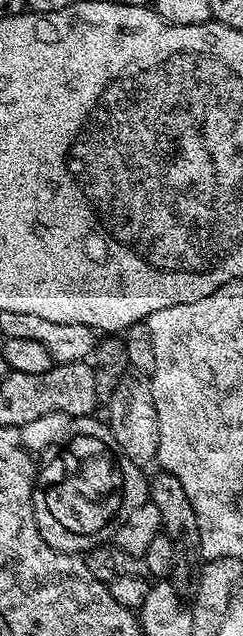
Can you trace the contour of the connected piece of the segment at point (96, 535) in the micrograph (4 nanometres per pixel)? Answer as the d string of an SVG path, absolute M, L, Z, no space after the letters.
M98 417L71 418L62 441L49 448L44 458L46 464L36 471L34 516L40 537L52 549L77 555L111 542L116 529L149 500L147 473L123 453L109 426Z

